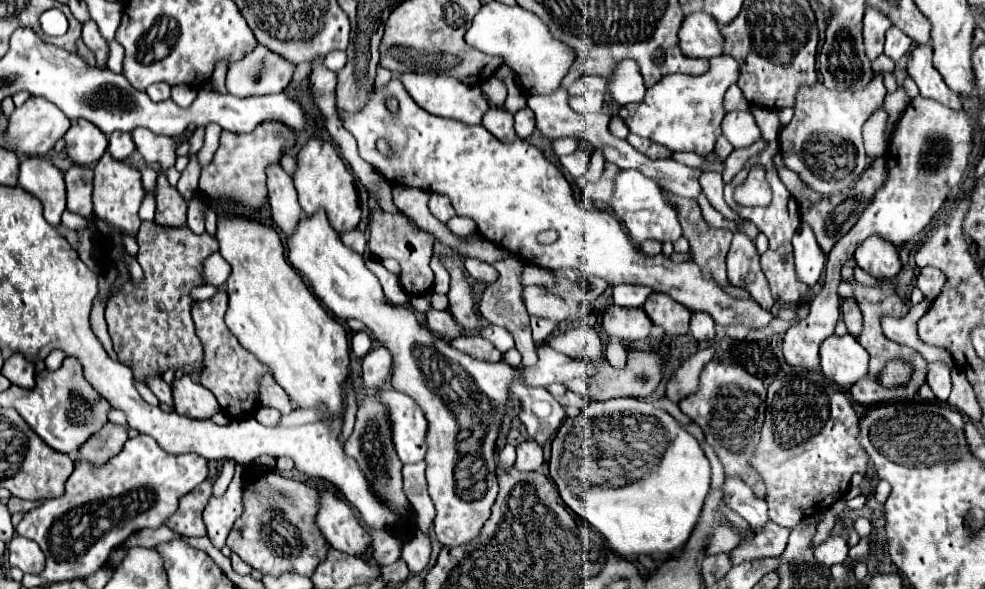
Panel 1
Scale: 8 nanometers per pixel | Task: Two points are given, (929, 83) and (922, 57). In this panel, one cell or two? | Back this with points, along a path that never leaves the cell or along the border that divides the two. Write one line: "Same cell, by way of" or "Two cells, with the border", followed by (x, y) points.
Same cell, by way of (927, 70)

